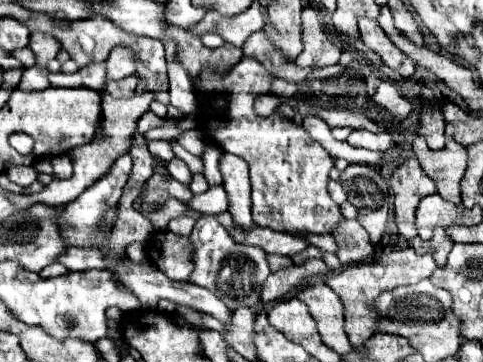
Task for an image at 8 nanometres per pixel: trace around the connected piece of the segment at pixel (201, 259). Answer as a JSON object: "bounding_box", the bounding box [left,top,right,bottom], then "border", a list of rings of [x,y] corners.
{"bounding_box":[189,214,261,309],"border":[[[202,214],[201,216],[191,233],[195,269],[189,281],[209,289],[229,309],[255,307],[261,295],[261,283],[257,283],[257,253],[251,253],[251,247],[247,245],[235,243],[218,222],[217,215]]]}

